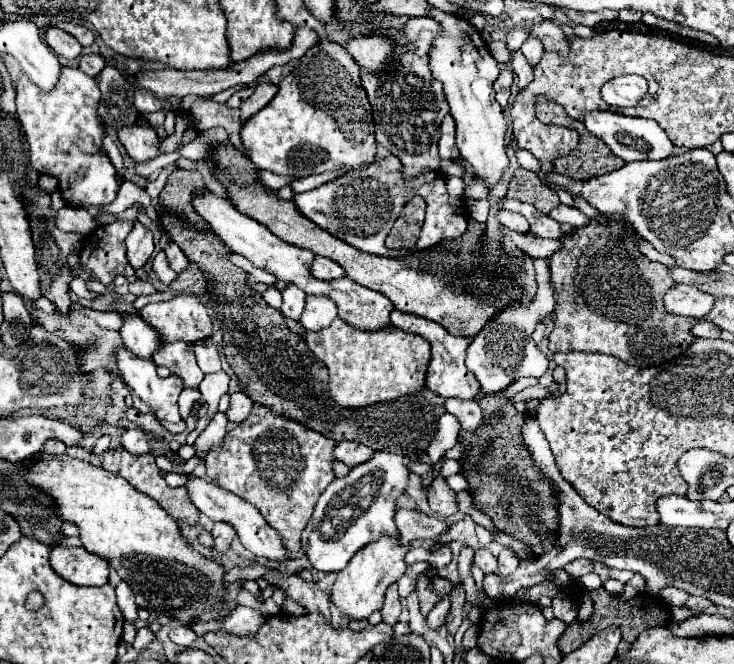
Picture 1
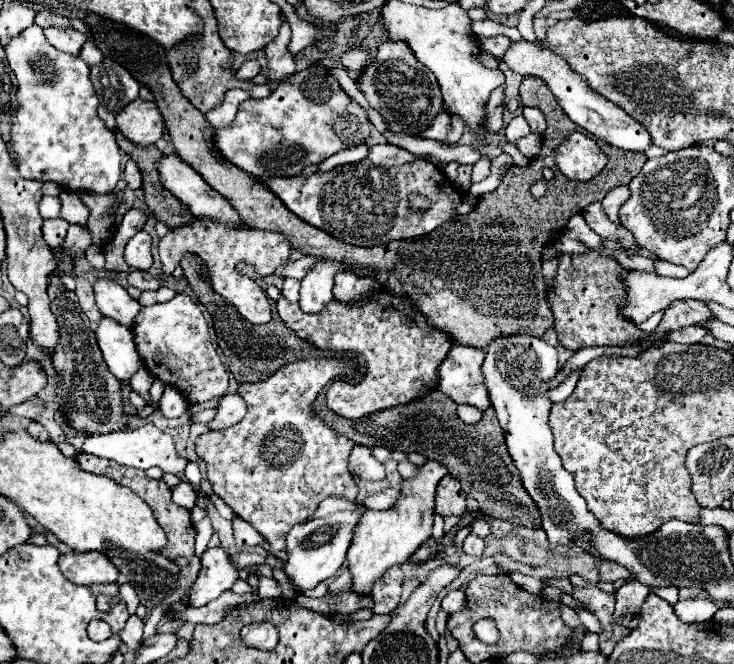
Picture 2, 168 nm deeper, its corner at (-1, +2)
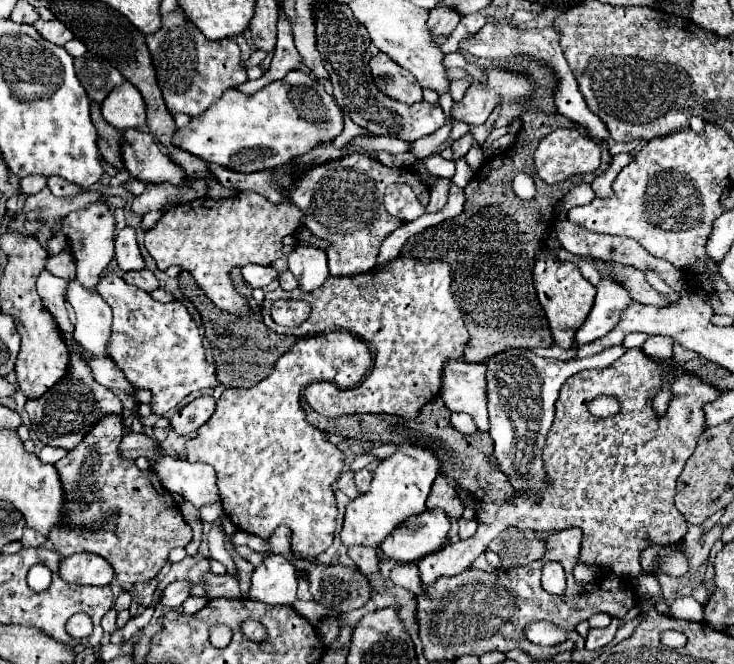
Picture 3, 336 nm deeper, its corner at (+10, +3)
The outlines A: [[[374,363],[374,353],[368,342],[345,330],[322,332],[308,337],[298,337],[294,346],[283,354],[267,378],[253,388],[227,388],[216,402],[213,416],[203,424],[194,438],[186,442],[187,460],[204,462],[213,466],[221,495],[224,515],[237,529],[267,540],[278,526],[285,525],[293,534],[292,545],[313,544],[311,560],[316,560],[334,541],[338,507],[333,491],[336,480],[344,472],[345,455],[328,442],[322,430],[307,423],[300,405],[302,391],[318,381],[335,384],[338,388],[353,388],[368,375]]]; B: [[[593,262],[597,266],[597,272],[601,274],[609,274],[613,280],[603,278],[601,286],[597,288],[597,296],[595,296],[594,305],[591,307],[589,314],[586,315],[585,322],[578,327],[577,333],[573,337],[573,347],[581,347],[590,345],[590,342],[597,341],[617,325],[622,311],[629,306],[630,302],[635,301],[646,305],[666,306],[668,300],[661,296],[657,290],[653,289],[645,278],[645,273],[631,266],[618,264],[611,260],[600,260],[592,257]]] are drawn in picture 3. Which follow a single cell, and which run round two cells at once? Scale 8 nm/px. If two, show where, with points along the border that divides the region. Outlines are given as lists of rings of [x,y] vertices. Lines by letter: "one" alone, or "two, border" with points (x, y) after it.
A: one
B: two, border (613, 280), (624, 288), (632, 300)

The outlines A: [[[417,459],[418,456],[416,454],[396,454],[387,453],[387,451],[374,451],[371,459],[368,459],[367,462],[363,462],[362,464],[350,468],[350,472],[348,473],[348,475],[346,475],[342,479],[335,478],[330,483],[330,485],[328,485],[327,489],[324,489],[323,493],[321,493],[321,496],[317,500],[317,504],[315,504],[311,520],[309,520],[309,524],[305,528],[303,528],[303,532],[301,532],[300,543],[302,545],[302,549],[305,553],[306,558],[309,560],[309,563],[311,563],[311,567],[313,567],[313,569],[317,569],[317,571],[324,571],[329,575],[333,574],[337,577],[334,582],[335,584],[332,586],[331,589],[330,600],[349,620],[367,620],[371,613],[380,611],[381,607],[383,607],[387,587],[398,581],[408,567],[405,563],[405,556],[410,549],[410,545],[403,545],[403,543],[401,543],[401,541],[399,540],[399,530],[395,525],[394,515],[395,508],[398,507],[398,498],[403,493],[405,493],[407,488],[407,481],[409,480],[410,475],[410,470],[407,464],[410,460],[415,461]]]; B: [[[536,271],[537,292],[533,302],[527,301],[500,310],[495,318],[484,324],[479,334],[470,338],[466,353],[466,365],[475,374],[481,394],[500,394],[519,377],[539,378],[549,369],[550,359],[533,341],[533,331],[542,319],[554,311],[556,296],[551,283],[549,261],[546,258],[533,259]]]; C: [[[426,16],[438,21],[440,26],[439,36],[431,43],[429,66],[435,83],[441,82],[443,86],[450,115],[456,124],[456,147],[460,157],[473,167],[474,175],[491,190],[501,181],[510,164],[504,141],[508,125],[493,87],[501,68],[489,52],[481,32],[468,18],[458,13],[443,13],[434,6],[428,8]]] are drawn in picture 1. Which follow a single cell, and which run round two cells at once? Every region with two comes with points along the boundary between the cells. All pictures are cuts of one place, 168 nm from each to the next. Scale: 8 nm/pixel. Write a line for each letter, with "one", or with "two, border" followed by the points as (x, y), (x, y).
A: two, border (397, 535), (385, 533), (376, 540), (365, 544), (335, 575)
B: one
C: one

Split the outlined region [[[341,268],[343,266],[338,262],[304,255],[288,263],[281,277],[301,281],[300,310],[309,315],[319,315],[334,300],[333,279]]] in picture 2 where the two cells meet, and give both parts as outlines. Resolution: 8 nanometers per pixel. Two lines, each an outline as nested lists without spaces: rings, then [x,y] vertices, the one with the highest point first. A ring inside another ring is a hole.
[[[304,255],[297,261],[288,263],[288,265],[284,267],[281,277],[293,278],[302,282],[305,275],[307,275],[308,272],[310,272],[310,270],[313,269],[315,265],[318,265],[318,263],[321,261],[322,259],[320,257]]]
[[[322,260],[305,275],[301,282],[299,306],[309,315],[319,315],[334,300],[334,276],[342,264]]]

